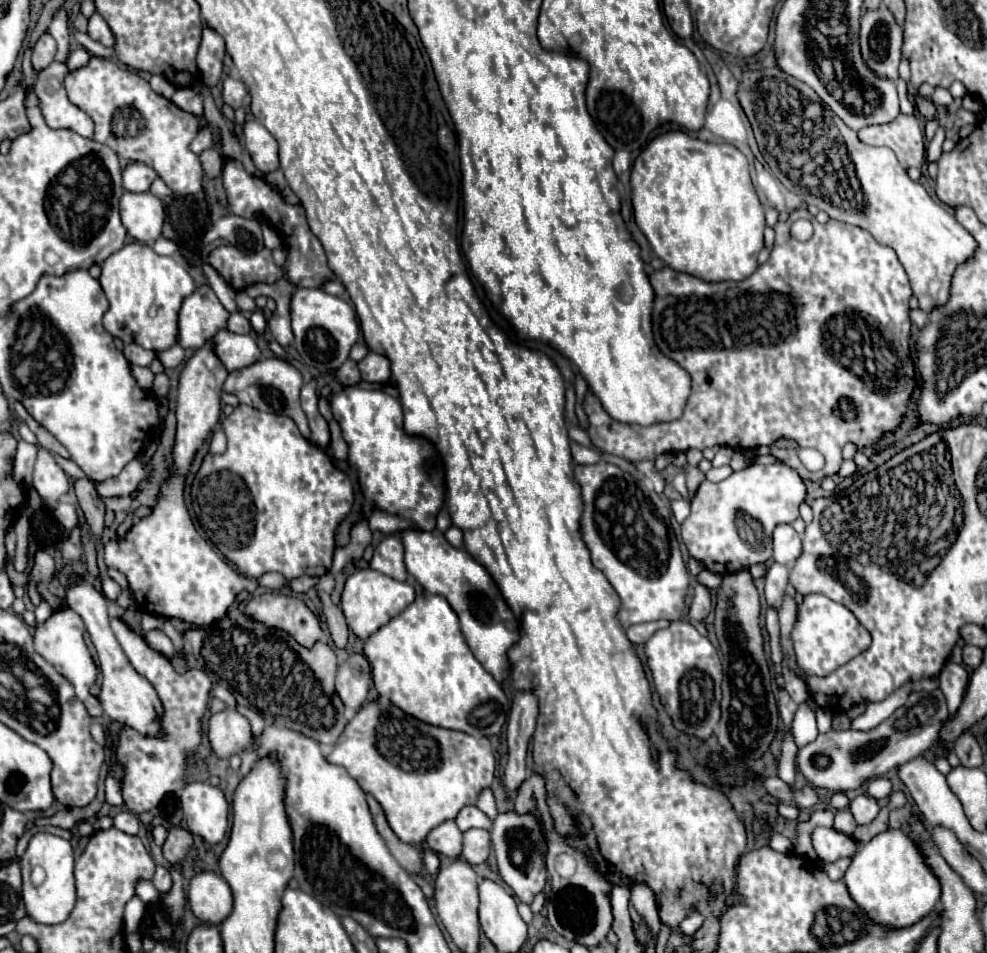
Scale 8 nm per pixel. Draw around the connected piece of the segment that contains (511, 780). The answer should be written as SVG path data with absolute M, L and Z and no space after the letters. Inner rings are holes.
M519 692L513 700L509 724L507 724L507 744L509 760L505 766L505 796L511 800L517 794L517 786L528 777L526 769L527 744L535 732L537 720L537 698L531 692Z

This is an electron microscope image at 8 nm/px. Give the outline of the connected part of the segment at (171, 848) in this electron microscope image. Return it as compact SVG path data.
M169 828L169 836L163 844L163 856L175 864L175 866L183 866L185 858L187 858L187 852L193 848L193 836L189 830L185 828Z

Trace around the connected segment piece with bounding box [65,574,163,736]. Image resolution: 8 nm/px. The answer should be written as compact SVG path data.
M71 574L69 576L69 584L67 584L67 592L65 592L65 600L67 600L69 608L75 610L83 618L85 628L87 628L87 632L91 636L91 642L93 642L93 646L97 650L99 670L103 674L101 692L99 692L97 698L99 698L99 702L103 706L103 712L111 720L117 720L119 724L133 726L141 734L159 736L161 734L161 728L159 728L157 718L163 712L161 702L157 698L155 688L143 676L139 676L131 668L127 656L123 654L119 642L115 640L115 634L111 632L111 626L109 626L109 614L107 614L107 600L105 600L105 596L99 590L95 590L83 576Z

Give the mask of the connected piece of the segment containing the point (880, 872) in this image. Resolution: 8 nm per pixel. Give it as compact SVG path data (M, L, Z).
M889 828L863 844L853 856L843 880L851 898L867 912L869 918L895 928L919 922L937 906L941 896L941 884L937 882L937 876L933 870L929 870L929 866L925 866L925 858L921 858L917 842L913 842L909 832L903 828Z

